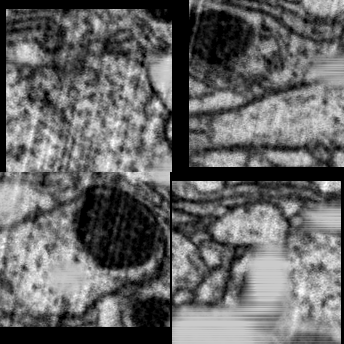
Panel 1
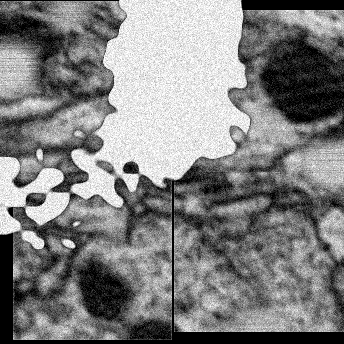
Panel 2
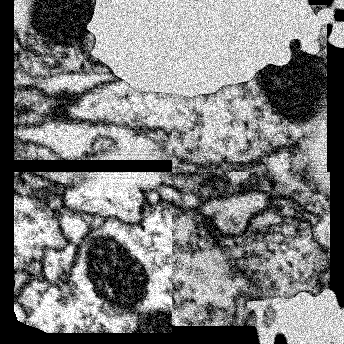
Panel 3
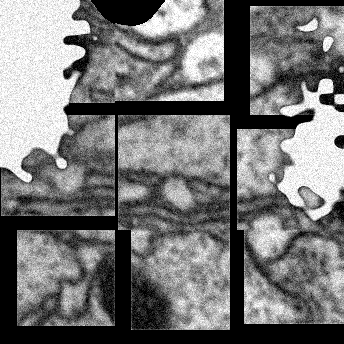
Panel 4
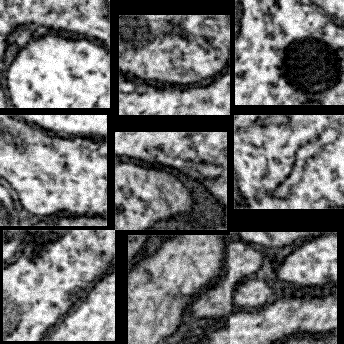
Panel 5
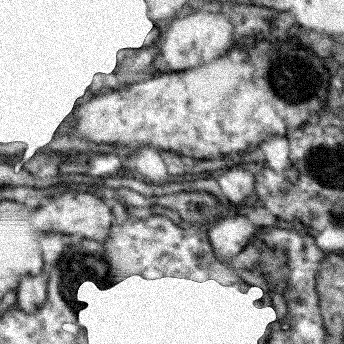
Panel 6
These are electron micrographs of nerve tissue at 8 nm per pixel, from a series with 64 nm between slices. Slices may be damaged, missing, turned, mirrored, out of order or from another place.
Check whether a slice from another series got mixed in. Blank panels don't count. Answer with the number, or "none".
5

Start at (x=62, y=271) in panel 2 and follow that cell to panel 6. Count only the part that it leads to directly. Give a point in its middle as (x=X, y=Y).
(x=31, y=295)

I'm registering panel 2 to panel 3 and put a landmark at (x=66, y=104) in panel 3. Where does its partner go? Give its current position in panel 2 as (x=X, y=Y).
(x=30, y=130)

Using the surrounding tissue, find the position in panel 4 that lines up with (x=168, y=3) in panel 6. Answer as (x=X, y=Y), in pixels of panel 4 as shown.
(x=188, y=17)

